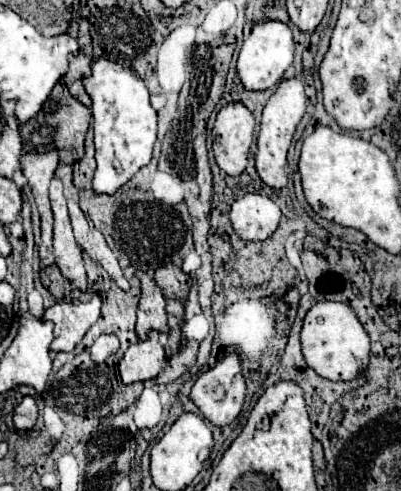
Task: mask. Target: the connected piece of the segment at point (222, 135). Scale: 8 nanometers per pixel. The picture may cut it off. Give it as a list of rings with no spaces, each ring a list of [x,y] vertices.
[[[229,103],[217,115],[213,127],[213,153],[219,169],[239,177],[247,167],[255,119],[241,103]]]

